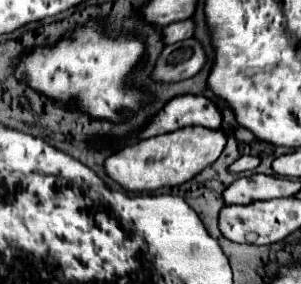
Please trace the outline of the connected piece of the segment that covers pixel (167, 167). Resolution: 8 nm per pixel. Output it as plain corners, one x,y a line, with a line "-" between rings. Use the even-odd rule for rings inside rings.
188,126
176,132
160,134
148,140
134,142
114,152
106,162
106,174
126,192
152,192
164,186
180,186
210,166
224,150
226,134
222,130
208,130
202,126

